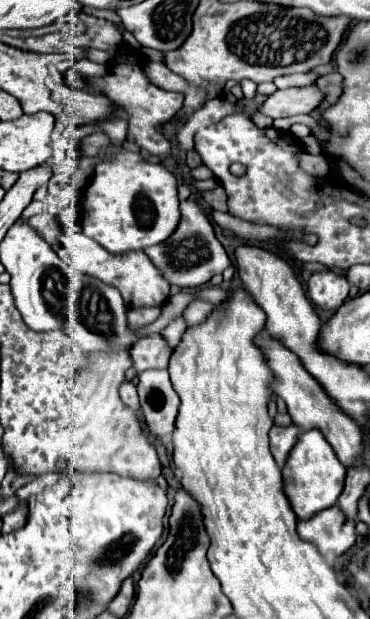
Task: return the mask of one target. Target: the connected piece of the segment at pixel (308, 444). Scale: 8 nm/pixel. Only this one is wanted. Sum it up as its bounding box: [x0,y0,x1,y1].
[281,430,345,520]

